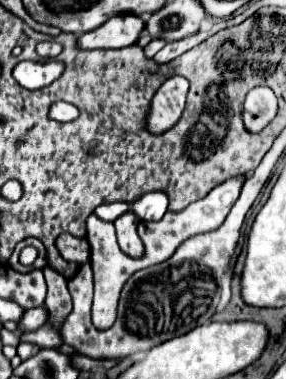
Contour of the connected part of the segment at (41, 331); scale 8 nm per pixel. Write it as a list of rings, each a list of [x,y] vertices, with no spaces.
[[[45,323],[37,331],[21,335],[20,342],[33,343],[39,345],[40,348],[58,348],[61,345],[61,339],[59,339],[59,335],[55,331],[57,329],[49,327],[49,323]]]

